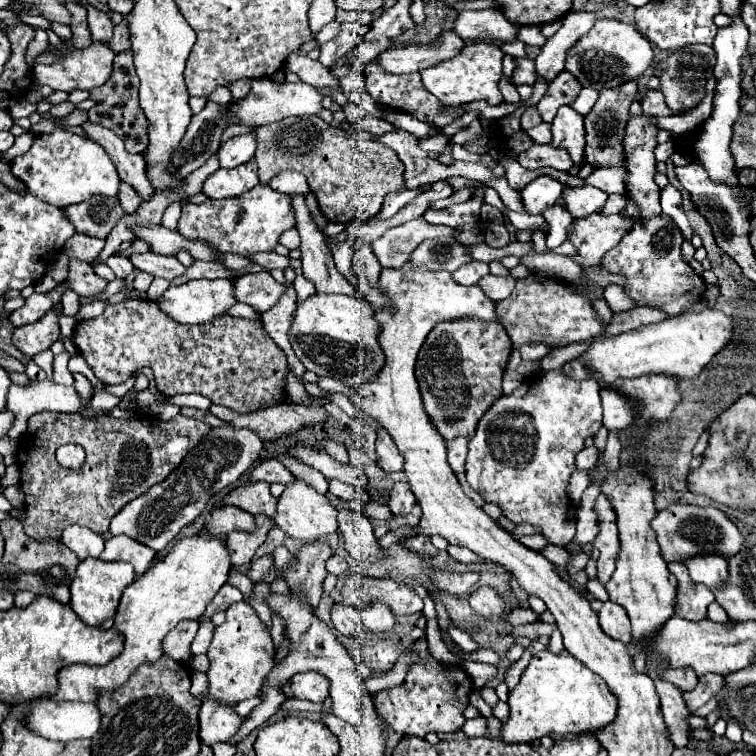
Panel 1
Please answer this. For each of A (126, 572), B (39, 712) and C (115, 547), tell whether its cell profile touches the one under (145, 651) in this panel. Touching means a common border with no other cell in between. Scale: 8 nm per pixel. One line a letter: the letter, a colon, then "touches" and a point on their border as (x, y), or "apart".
A: touches (121, 596)
B: touches (67, 700)
C: touches (146, 570)

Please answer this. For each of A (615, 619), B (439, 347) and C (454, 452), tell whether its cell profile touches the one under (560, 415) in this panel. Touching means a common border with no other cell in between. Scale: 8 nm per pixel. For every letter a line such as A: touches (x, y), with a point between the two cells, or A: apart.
A: apart
B: touches (483, 415)
C: touches (466, 457)

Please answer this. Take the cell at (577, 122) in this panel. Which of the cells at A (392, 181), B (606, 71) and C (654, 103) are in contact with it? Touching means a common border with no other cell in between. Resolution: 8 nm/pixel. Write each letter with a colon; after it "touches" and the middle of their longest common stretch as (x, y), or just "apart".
A: apart
B: apart
C: apart

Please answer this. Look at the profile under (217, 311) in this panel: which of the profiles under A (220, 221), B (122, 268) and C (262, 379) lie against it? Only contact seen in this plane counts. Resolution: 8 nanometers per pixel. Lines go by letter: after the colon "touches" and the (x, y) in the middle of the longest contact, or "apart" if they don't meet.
A: apart
B: apart
C: touches (185, 323)

